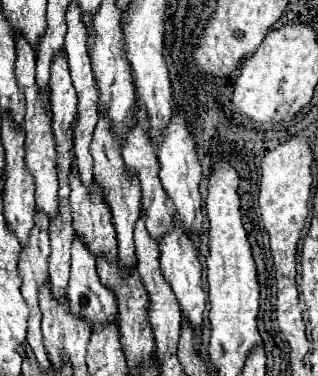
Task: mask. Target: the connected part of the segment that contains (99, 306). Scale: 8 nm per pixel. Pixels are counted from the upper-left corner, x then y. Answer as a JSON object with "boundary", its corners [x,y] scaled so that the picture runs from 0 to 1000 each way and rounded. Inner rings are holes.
{"boundary":[[[255,630],[230,636],[223,673],[223,742],[211,763],[223,827],[261,838],[280,859],[355,854],[368,843],[368,795],[355,790],[355,769],[318,758],[299,678],[267,657]]]}

